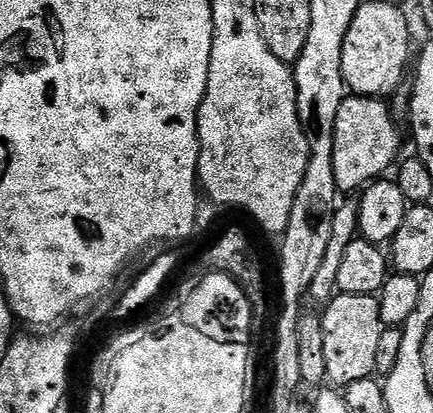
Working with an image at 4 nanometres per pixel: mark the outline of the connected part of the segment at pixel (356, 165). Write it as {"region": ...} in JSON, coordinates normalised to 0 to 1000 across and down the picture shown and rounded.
{"region":[[[801,230],[788,249],[776,283],[776,327],[769,337],[769,414],[776,419],[776,453],[792,472],[836,460],[861,438],[878,436],[894,407],[915,397],[921,370],[921,312],[903,286],[903,264],[891,242],[871,235],[822,235]]]}

